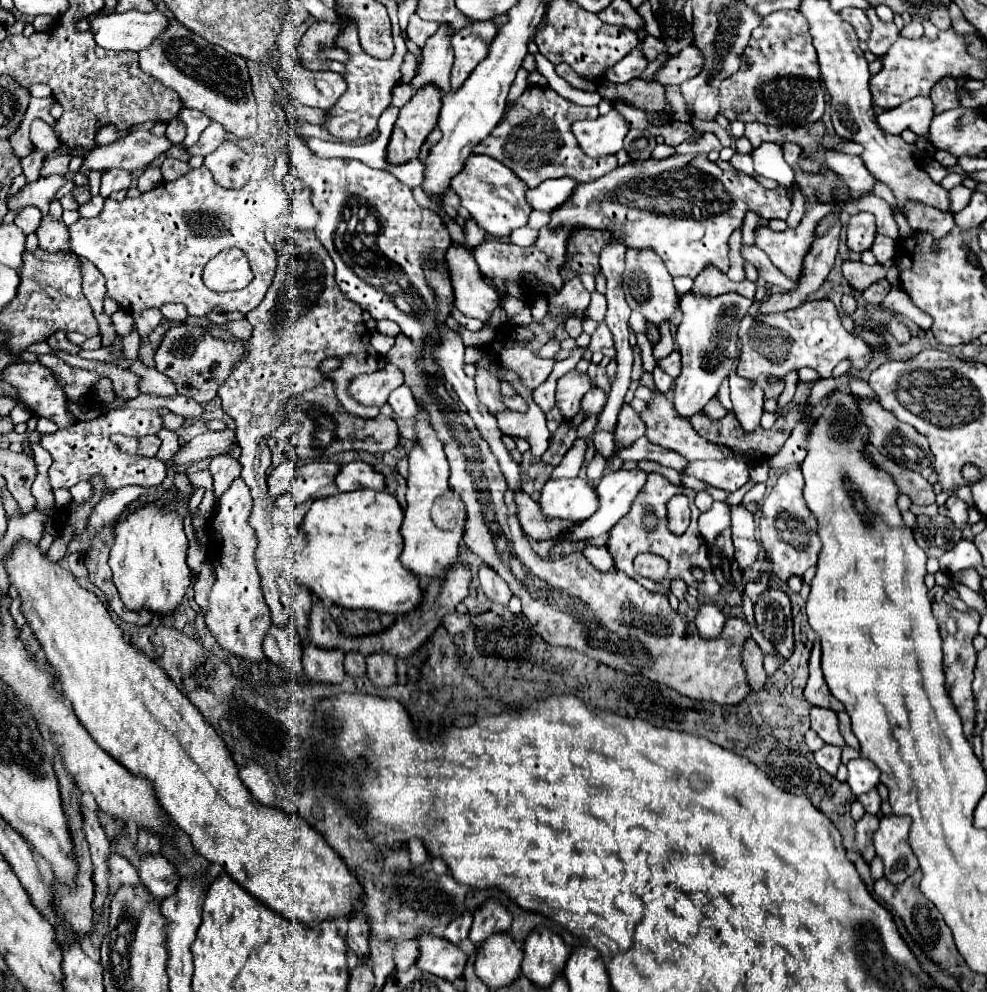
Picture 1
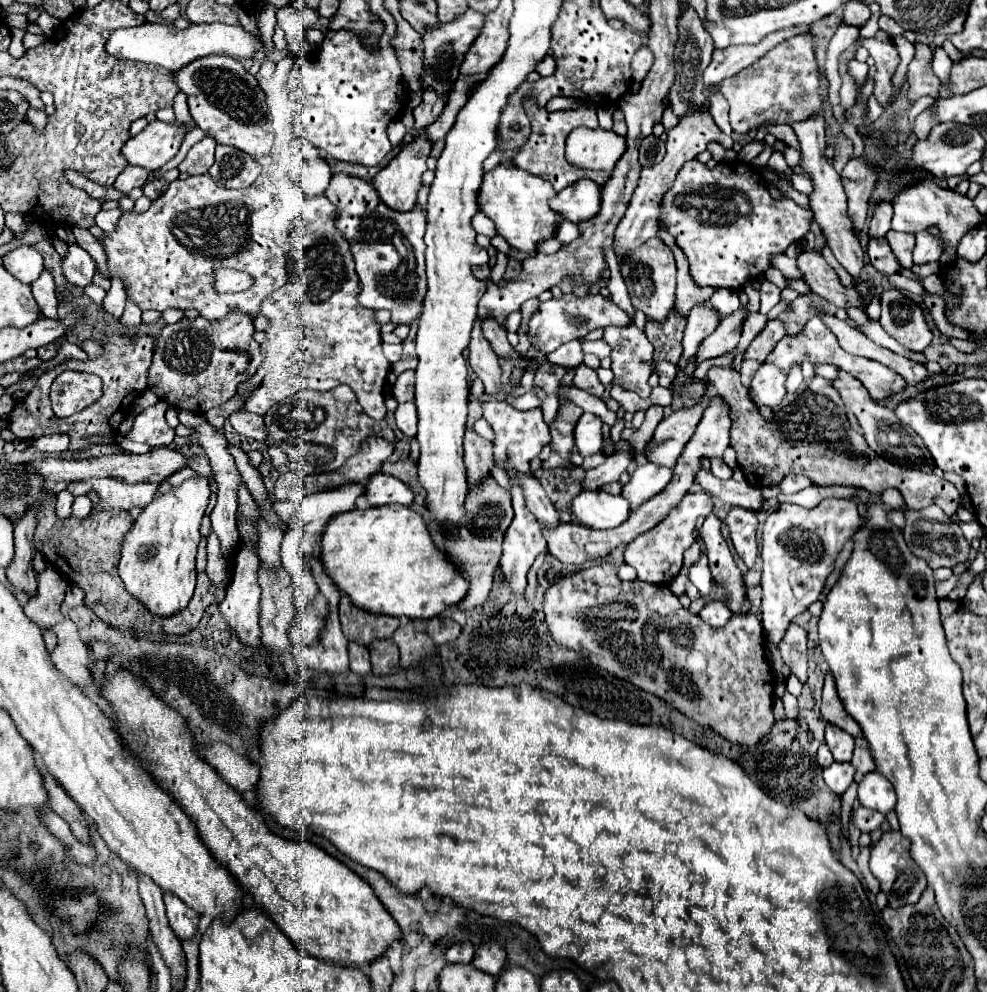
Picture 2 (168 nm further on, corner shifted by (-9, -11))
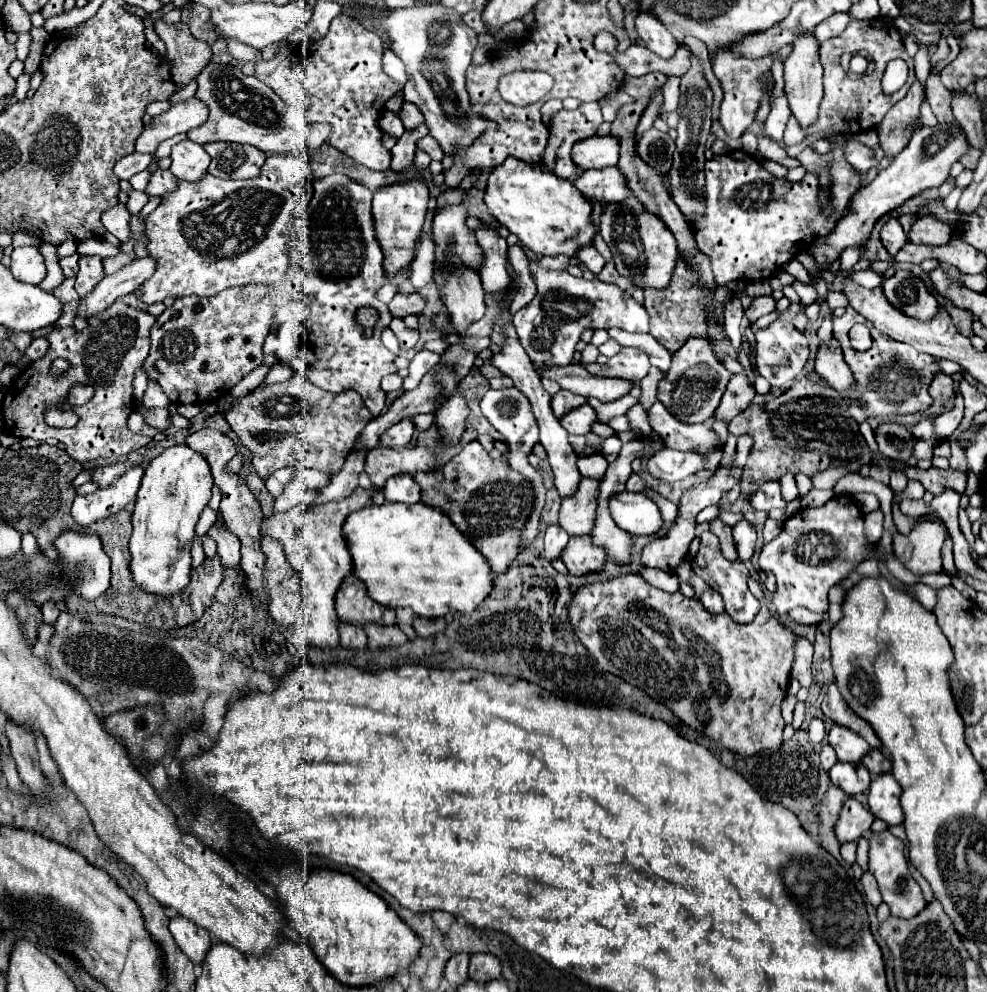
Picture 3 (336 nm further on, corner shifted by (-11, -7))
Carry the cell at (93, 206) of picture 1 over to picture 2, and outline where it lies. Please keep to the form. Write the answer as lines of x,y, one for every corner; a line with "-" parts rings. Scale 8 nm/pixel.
114,208
114,210
100,210
100,212
96,214
96,224
98,224
104,232
112,232
112,230
116,228
120,216
122,216
122,210
120,210
120,208

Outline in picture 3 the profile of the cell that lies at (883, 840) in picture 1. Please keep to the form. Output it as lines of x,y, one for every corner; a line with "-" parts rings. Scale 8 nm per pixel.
884,830
880,834
872,834
872,838
870,838
870,872
876,876
882,898
890,906
890,912
894,916
908,918
924,908
926,900
922,896
922,890
908,870
908,860
904,856
904,842
896,836
892,836
888,830

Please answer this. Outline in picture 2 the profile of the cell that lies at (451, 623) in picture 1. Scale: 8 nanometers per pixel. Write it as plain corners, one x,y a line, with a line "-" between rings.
436,616
426,622
426,634
436,642
436,644
446,644
452,642
460,634
460,626
448,618
448,616

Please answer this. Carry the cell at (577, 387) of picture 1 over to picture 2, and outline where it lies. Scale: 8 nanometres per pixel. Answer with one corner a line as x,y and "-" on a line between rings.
584,362
576,368
574,386
576,388
582,388
582,390
590,392
592,396
598,396
598,398
602,398
602,394
604,394
604,384
598,380
596,372
592,368
588,368

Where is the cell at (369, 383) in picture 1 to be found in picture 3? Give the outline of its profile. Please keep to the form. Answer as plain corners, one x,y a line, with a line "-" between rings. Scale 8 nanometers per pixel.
426,350
418,352
418,354
412,358
410,366
408,366
408,376
404,378
404,390
414,390
414,388
420,384
422,376
424,376
426,372
430,372
432,366
438,364
438,360
440,360
438,354
432,354
432,352
426,352

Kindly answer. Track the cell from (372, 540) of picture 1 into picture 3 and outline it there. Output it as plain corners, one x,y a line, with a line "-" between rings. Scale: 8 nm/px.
398,474
388,478
382,488
382,494
388,504
366,506
360,512
352,512
342,526
348,550
352,552
354,576
366,584
368,596
386,608
410,606
420,618
440,618
456,610
472,612
492,590
492,576
488,562
484,562
480,552
468,542
466,536
460,536
458,528
444,514
440,514
438,508
418,502
420,486
414,482
410,474

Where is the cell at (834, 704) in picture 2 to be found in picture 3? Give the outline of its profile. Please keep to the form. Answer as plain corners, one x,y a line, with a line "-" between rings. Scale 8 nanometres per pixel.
832,682
830,688
828,688
828,694
826,694
824,702
822,702
822,712
824,712
824,716
830,718
834,724
840,724
840,726
846,726
846,728
858,732
872,748
882,748
882,744
880,744
876,732
872,730
872,726
870,726
866,720
862,720
860,716
856,716
856,714
848,708
848,704
844,702
844,698
842,698
840,692
838,692
836,682

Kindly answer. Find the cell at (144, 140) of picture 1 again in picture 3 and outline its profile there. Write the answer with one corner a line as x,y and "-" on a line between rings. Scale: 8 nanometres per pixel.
192,98
188,102
180,102
176,106
172,106
168,112
154,116
152,122
148,126
144,126
142,134
136,140
136,150
138,152
146,152
146,154
154,154
156,148
160,146
160,142
188,132
192,128
196,128
198,124
204,124
204,120
208,118
208,108

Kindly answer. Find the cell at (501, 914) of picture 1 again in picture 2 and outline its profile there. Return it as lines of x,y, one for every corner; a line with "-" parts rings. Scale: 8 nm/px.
482,944
476,954
474,954
474,968
480,968
486,974
498,976
504,968
504,960
506,960
506,952
498,946
498,944

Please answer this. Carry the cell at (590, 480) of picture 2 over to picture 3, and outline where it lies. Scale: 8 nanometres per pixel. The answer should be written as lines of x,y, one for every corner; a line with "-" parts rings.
582,478
572,496
562,500
558,524
570,534
590,534
598,510
602,478

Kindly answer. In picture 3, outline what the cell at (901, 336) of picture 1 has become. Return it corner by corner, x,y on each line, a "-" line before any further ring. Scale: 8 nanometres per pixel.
896,272
884,284
884,296
892,306
896,306
908,318
928,322
938,314
938,302
928,292
922,278
912,272

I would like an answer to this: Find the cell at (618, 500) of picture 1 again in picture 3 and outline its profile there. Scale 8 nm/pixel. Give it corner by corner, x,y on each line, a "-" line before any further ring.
662,448
648,460
646,468
658,480
678,482
690,474
696,474
702,468
714,472
720,464
720,458
722,452
716,452
716,456
696,456
690,452
676,452
670,448

